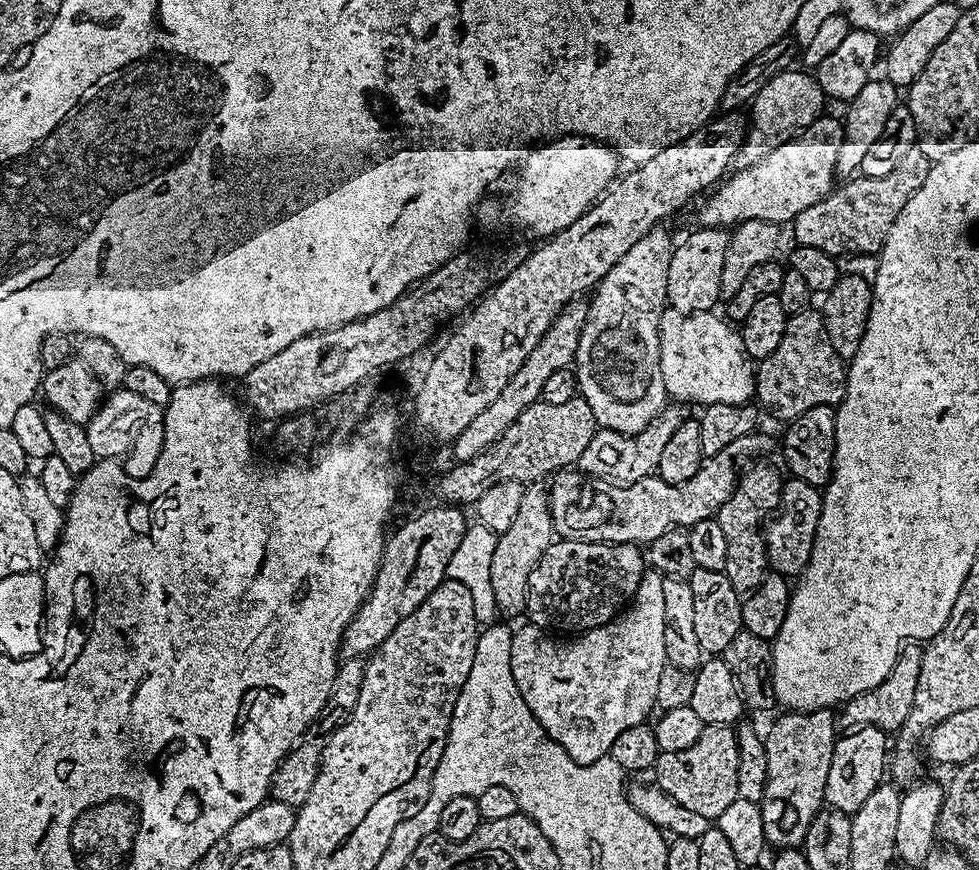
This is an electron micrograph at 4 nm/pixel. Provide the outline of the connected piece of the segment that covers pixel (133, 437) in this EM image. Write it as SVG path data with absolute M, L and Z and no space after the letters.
M125 387L113 391L109 396L112 397L109 400L107 397L101 403L86 425L90 446L96 457L120 462L123 456L129 456L145 466L155 464L160 454L160 444L164 441L164 409L154 406L154 402L138 394L130 394Z

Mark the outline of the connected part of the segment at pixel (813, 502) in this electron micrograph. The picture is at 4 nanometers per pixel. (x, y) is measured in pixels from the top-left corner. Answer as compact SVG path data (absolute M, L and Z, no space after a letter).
M795 478L783 481L779 509L769 519L764 533L768 567L775 575L793 578L792 576L799 577L803 573L814 550L814 538L822 514L823 501L821 489L810 486L810 482L802 482Z

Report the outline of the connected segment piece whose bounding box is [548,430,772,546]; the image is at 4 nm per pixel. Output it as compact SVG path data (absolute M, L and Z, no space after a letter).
M751 432L746 438L730 442L726 450L718 450L718 454L707 457L698 474L686 482L671 484L653 474L633 484L600 486L589 498L588 505L584 505L585 477L576 470L561 470L551 477L548 488L553 529L569 540L647 546L666 530L689 529L694 522L713 519L726 498L736 491L736 482L745 465L771 450L772 444L762 432Z

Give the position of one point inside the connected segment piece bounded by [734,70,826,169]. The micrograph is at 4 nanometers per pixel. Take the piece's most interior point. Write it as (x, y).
(788, 104)

